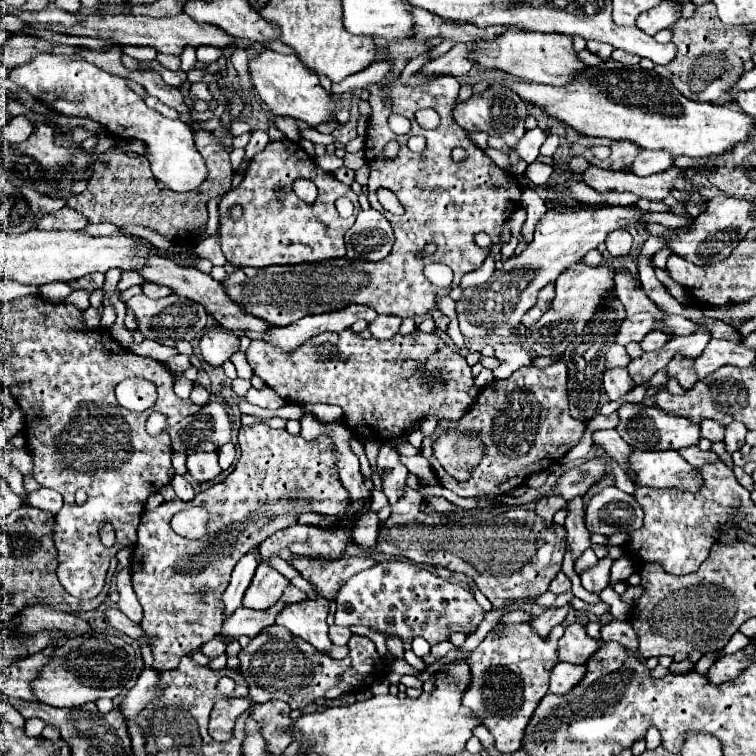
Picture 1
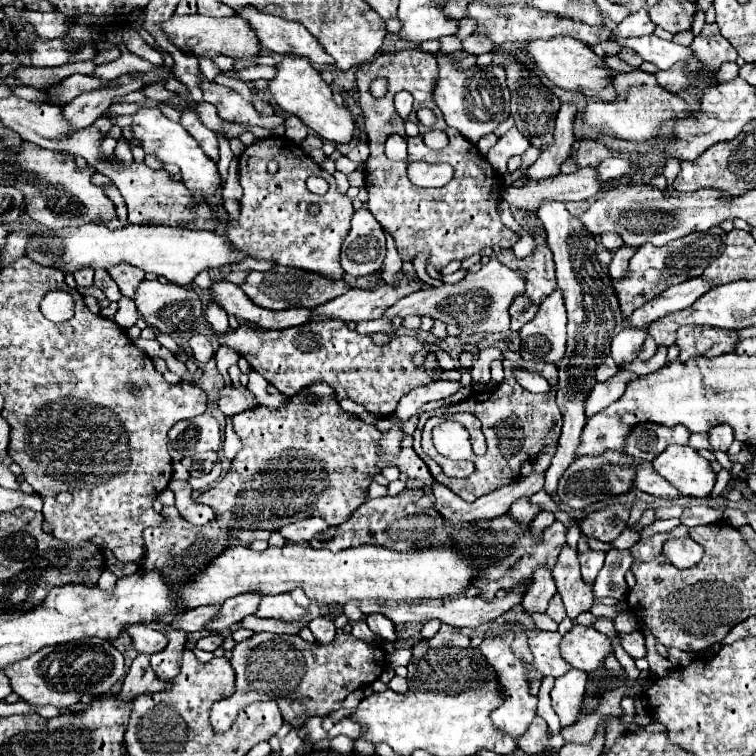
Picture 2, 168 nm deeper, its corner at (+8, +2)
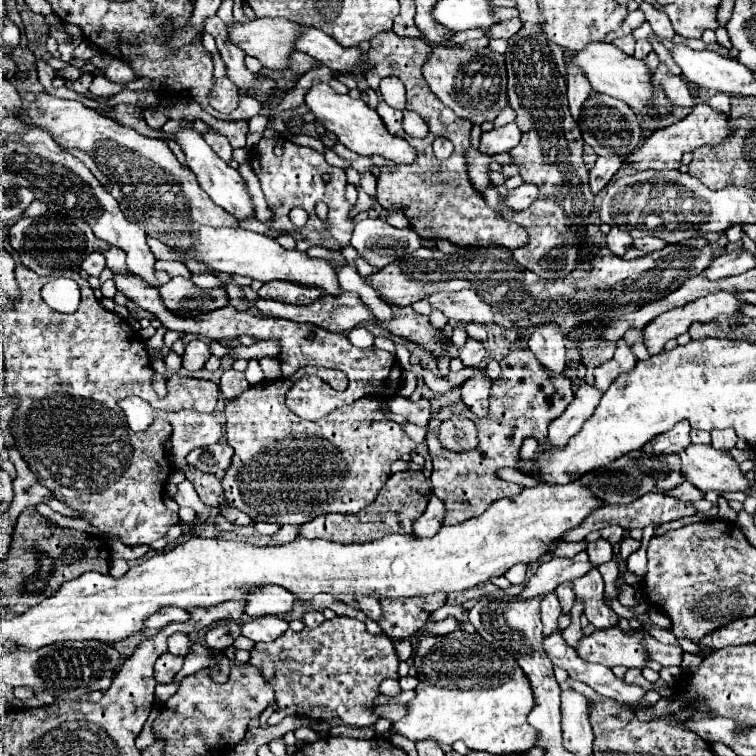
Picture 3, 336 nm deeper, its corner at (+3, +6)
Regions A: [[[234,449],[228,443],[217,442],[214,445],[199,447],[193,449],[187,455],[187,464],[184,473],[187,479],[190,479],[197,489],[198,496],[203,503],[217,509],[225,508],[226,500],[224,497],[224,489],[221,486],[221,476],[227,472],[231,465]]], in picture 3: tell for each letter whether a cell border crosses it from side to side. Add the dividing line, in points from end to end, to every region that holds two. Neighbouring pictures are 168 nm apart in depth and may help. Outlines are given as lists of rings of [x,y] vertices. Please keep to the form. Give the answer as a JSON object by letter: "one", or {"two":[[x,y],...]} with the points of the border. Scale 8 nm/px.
{"A":{"two":[[188,466],[193,466],[220,477]]}}

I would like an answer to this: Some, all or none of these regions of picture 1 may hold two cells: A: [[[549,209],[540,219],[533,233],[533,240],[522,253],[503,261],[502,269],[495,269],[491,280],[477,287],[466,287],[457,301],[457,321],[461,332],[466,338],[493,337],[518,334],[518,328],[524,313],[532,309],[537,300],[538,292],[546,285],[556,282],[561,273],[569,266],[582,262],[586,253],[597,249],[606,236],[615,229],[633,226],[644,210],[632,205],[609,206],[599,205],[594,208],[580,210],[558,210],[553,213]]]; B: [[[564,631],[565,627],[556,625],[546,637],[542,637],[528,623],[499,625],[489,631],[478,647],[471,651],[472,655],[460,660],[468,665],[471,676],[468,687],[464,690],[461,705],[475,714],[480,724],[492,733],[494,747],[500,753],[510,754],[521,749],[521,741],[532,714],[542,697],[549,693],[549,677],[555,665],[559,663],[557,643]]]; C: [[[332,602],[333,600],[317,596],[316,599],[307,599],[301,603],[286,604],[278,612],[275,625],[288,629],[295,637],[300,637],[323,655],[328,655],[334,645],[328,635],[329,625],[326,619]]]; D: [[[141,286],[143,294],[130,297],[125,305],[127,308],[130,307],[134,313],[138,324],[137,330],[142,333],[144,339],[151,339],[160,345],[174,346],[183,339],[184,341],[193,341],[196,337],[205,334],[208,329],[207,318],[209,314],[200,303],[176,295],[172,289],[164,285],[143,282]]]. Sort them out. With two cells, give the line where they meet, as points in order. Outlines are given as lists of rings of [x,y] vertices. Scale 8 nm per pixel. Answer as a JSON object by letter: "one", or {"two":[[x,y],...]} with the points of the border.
{"A":"one","B":"one","C":"one","D":{"two":[[143,294],[152,298],[161,298],[173,294]]}}

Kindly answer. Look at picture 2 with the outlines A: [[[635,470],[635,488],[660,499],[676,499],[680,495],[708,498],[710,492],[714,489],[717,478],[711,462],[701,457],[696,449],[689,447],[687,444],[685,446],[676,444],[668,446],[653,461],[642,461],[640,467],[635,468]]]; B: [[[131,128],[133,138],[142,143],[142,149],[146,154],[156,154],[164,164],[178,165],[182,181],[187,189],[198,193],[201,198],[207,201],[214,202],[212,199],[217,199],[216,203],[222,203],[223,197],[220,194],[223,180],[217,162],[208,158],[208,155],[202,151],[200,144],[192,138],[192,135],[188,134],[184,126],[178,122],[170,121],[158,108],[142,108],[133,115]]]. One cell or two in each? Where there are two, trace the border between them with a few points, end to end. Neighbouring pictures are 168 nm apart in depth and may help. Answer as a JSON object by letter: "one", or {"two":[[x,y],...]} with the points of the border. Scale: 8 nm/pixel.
{"A":{"two":[[651,462],[652,467],[681,494]]},"B":"one"}

